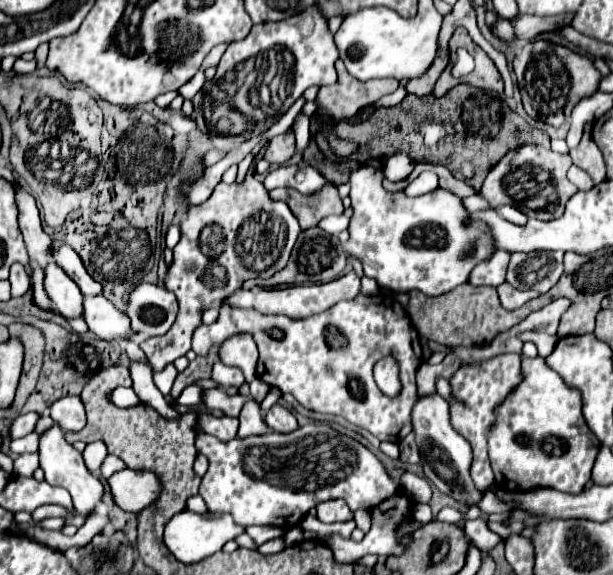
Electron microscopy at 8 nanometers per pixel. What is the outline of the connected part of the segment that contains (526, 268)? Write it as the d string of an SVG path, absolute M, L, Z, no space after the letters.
M518 252L508 264L506 282L518 290L546 294L564 274L562 252Z

